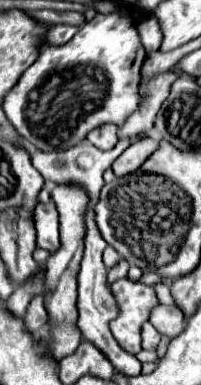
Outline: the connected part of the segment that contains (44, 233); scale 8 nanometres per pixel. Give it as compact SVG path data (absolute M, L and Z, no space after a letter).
M38 203L34 211L34 225L36 225L36 243L42 249L54 253L60 245L58 235L58 211L54 203Z

